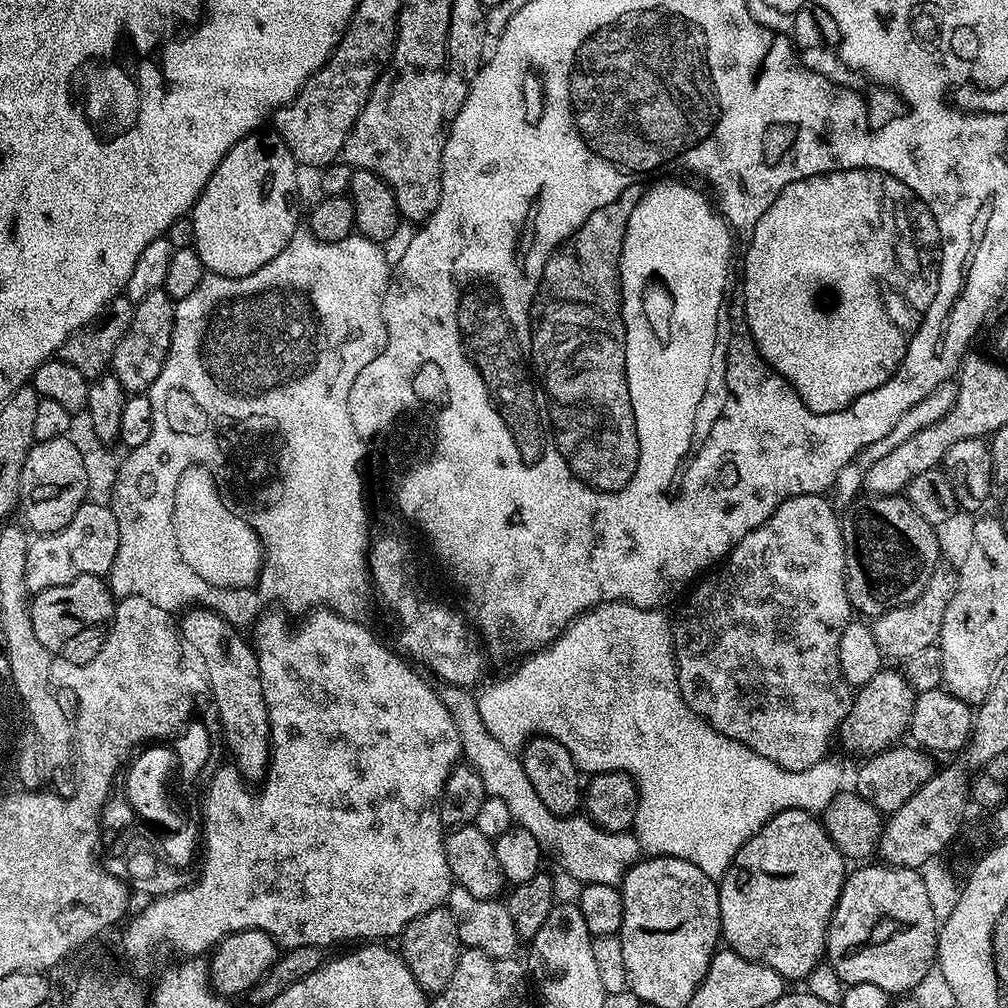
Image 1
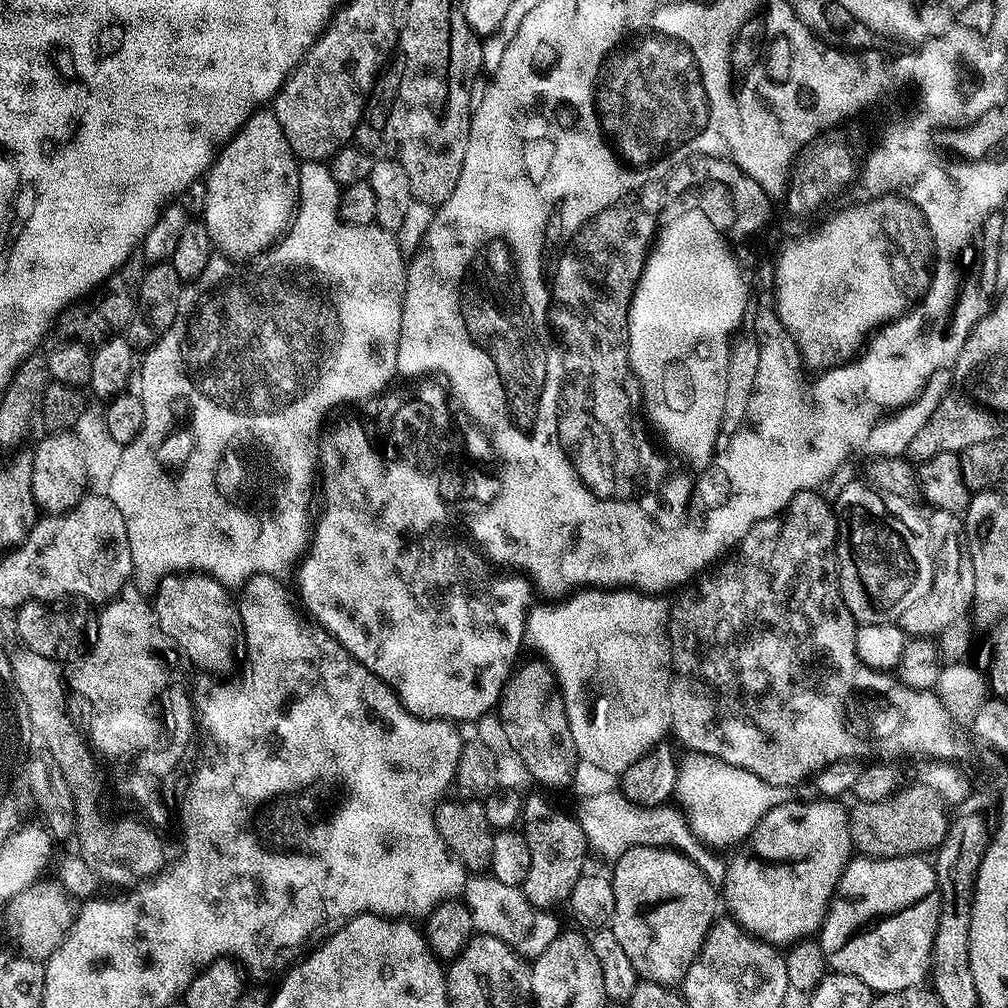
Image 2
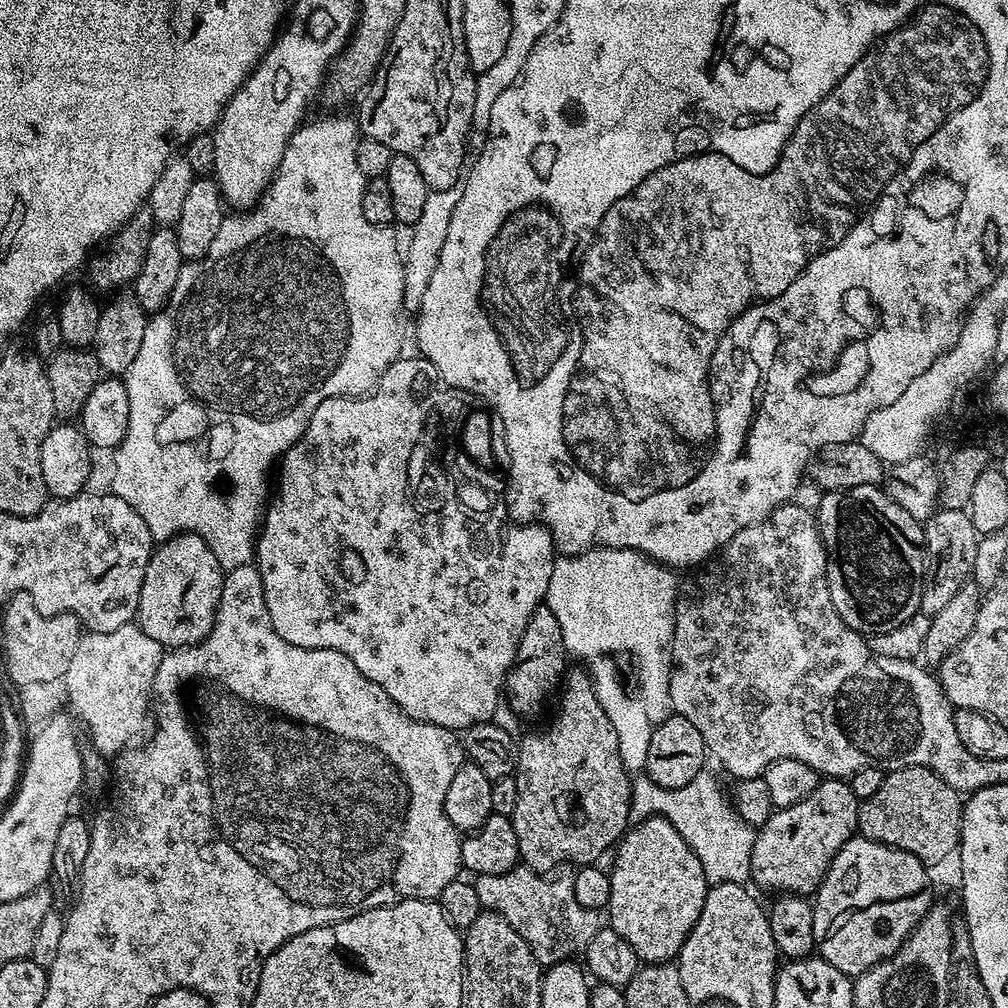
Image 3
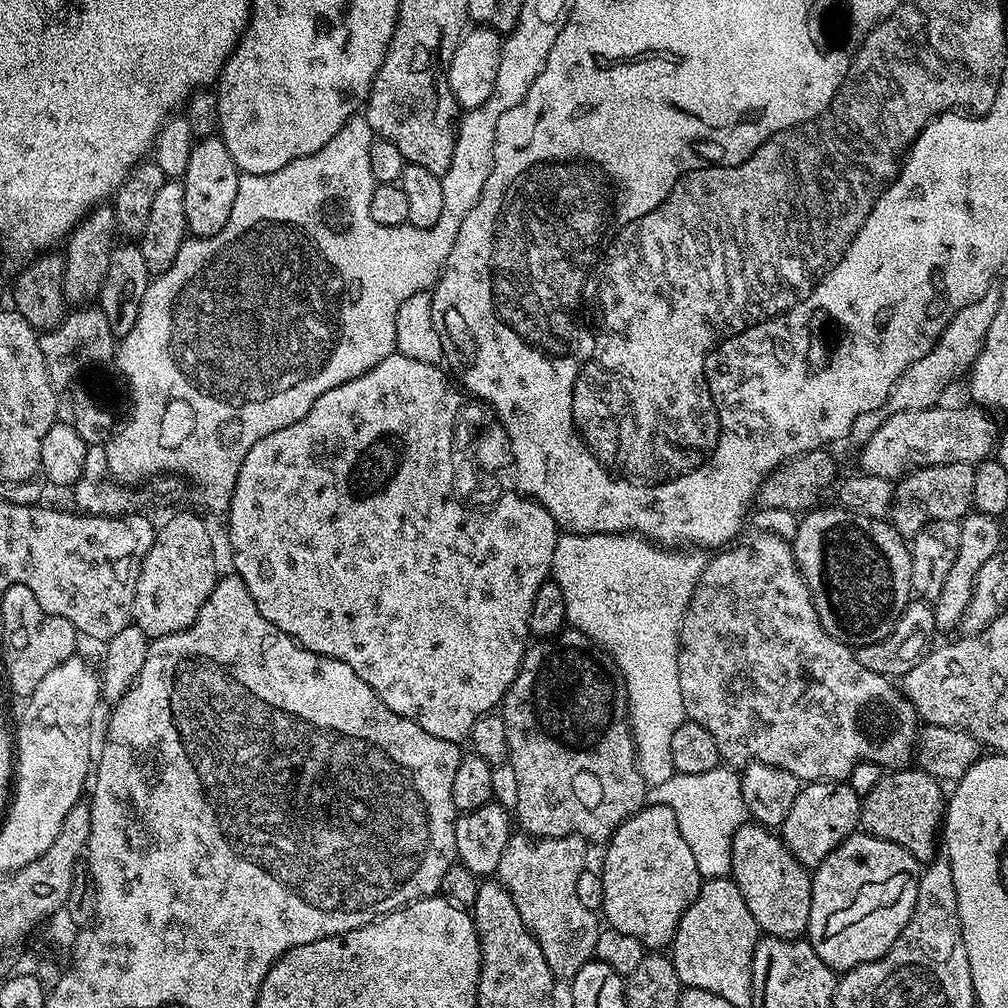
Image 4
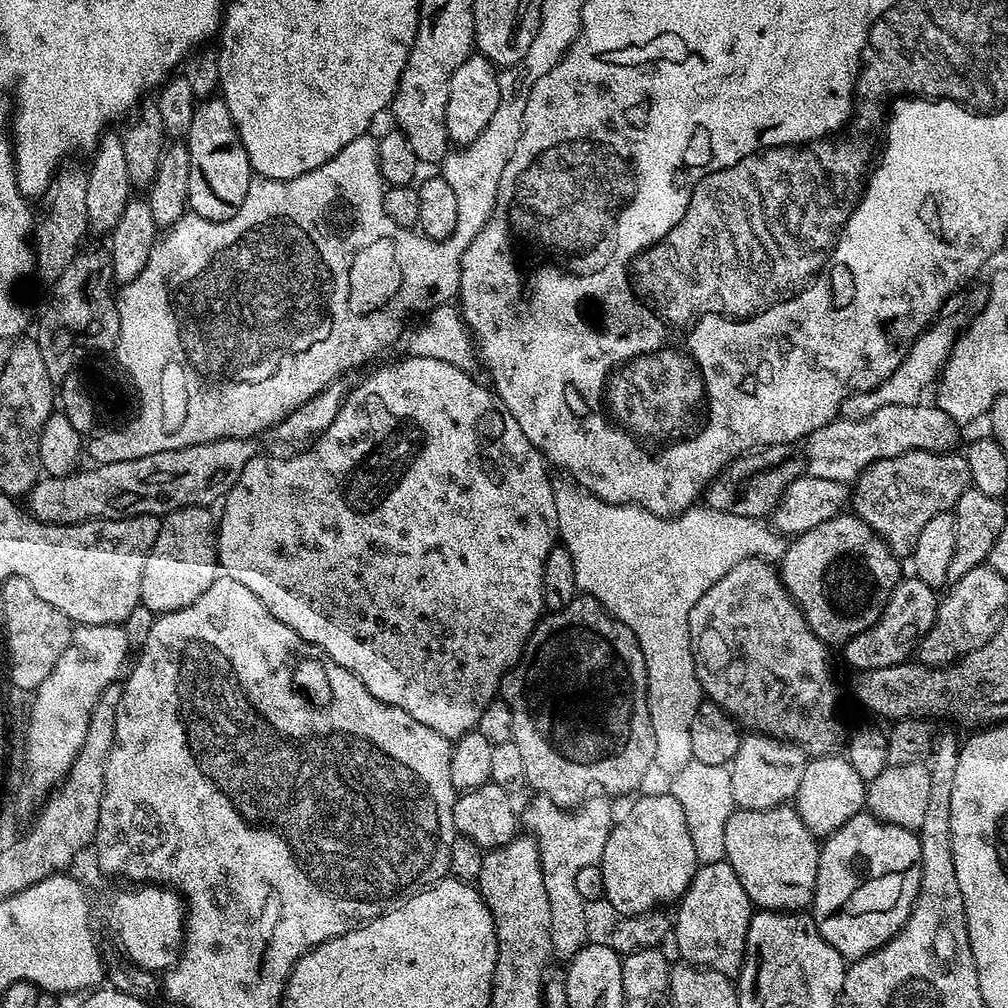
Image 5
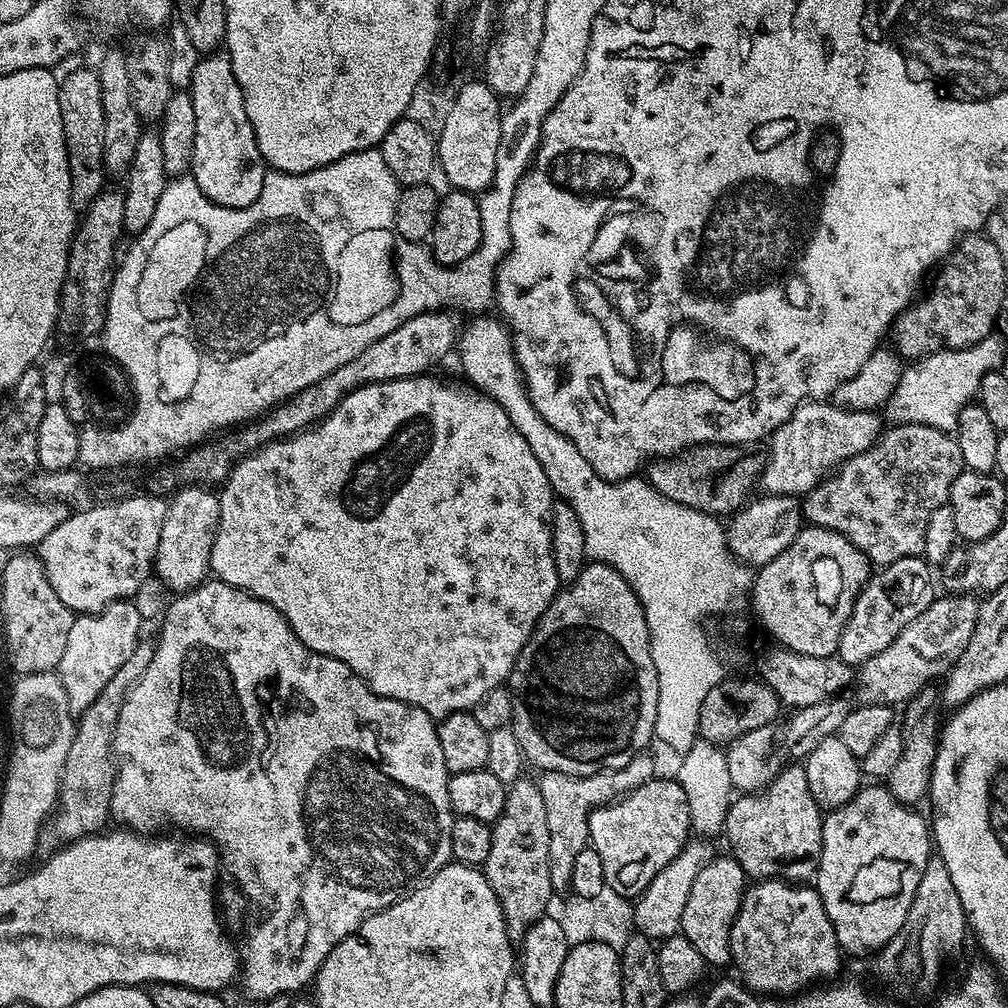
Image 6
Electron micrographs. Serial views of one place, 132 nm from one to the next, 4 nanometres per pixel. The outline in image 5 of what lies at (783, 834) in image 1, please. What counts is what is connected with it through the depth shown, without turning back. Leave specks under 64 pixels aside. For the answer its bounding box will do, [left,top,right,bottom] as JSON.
[794,754,866,838]

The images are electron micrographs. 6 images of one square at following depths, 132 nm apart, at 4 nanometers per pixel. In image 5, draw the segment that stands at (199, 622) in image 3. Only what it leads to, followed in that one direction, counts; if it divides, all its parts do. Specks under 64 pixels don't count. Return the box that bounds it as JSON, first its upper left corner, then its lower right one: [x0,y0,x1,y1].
[140,507,218,614]

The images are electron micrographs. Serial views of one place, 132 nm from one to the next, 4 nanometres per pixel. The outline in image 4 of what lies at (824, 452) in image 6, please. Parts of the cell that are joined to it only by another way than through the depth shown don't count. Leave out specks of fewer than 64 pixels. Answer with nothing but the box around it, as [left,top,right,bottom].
[859,406,998,481]

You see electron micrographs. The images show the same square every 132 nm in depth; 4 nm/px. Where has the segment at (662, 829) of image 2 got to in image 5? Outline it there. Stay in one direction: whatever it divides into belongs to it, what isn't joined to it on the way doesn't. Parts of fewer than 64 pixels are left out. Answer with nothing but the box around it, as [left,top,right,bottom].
[674,762,737,864]

